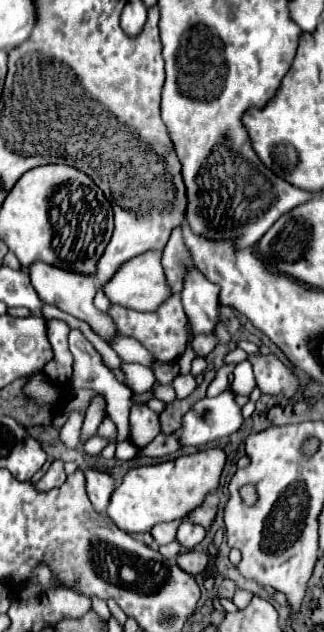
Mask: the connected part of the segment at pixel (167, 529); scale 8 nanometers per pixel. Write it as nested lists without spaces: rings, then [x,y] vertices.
[[[179,520],[175,522],[165,522],[165,524],[157,524],[151,534],[155,538],[157,544],[169,544],[175,540],[175,534],[177,534],[177,526],[179,526]]]

